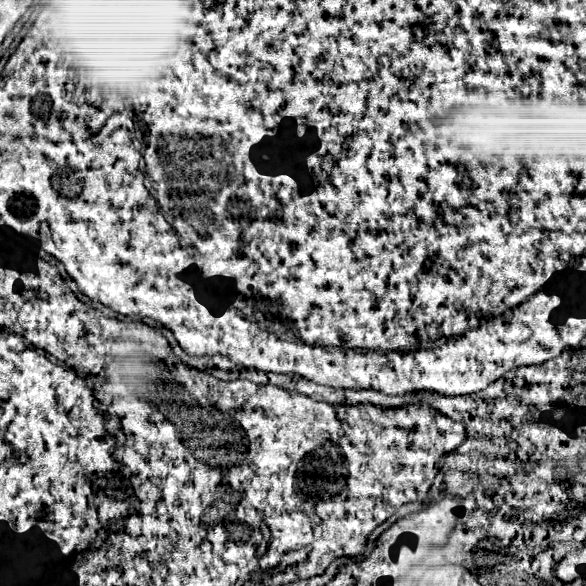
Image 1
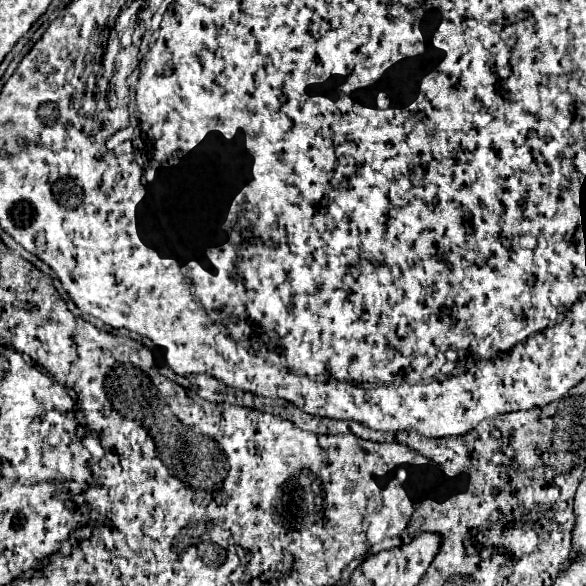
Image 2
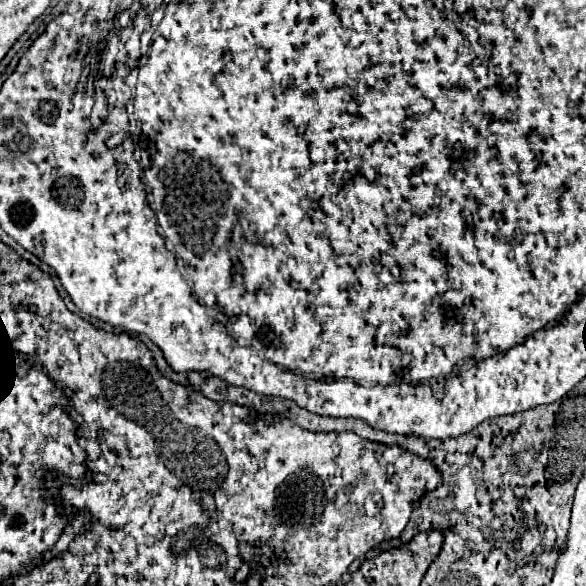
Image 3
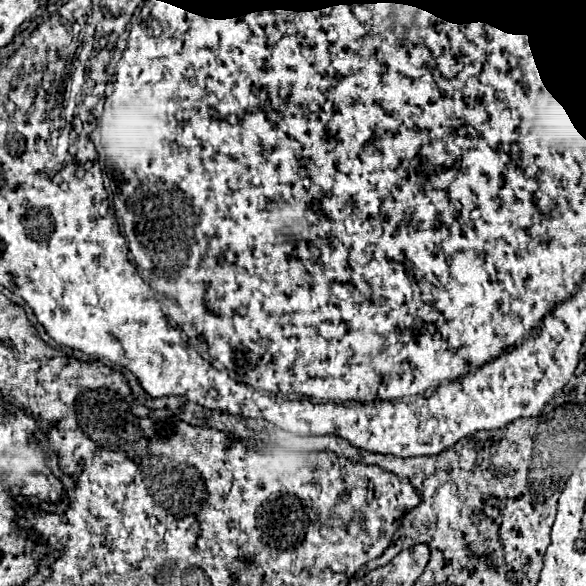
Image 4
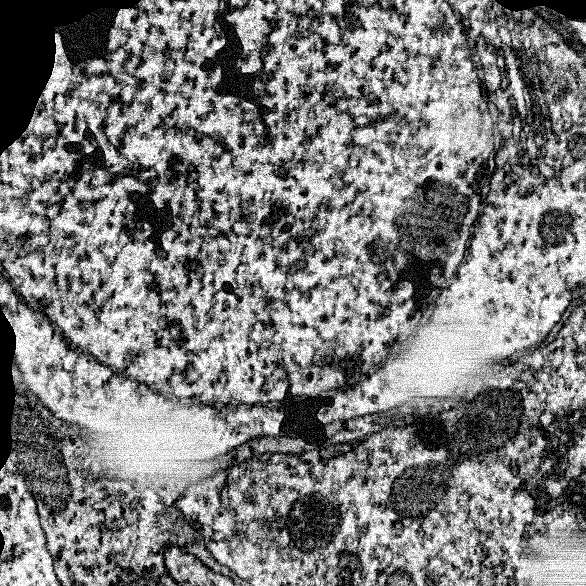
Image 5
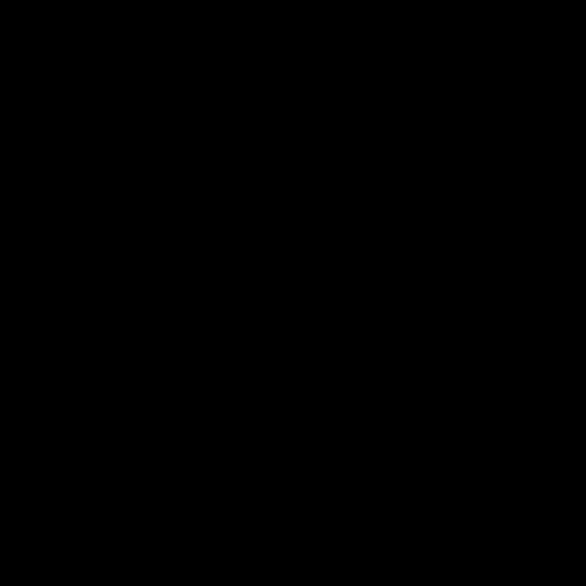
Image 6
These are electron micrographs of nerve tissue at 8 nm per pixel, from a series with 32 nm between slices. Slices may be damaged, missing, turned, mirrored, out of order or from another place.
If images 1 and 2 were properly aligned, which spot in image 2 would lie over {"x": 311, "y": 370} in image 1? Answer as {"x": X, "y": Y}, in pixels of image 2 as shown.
{"x": 297, "y": 399}

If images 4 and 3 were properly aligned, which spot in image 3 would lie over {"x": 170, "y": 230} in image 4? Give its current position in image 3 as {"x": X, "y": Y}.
{"x": 199, "y": 203}

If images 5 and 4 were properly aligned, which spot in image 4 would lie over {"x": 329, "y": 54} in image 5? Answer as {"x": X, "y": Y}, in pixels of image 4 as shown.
{"x": 264, "y": 50}

